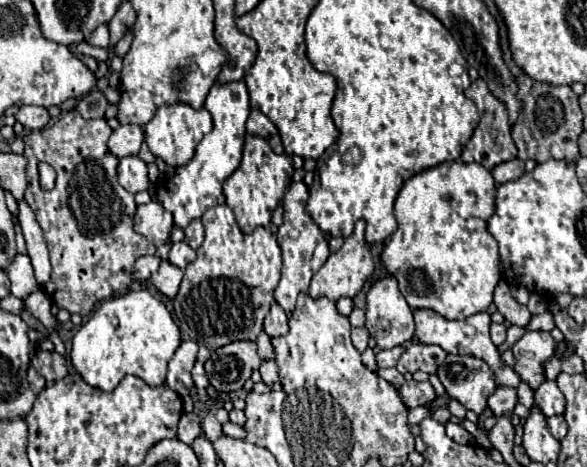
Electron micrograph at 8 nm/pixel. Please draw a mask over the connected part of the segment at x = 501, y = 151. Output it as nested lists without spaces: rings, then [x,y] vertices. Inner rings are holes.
[[[476,79],[472,81],[472,85],[466,89],[466,97],[472,99],[480,111],[480,125],[476,127],[470,143],[466,145],[466,153],[462,153],[462,161],[476,161],[480,165],[484,165],[486,169],[496,167],[500,161],[510,161],[512,157],[516,157],[516,145],[510,137],[510,121],[508,121],[508,109],[506,105],[492,95],[492,91],[488,89],[486,81]]]

